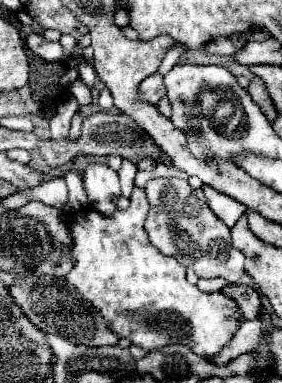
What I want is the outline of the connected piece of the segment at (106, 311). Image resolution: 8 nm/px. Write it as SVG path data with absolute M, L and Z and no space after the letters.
M141 188L131 194L127 210L103 216L97 210L81 210L65 218L71 244L61 246L65 256L73 256L73 268L65 276L85 302L95 306L111 332L129 338L131 344L153 350L167 344L189 346L199 356L215 356L237 334L241 310L223 292L201 292L185 278L185 266L173 256L161 254L145 232L147 196Z

